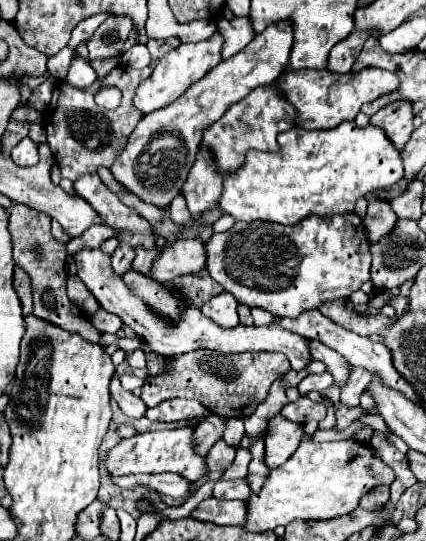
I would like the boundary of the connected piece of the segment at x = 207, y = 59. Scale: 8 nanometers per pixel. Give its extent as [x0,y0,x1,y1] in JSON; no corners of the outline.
[134,34,222,114]

